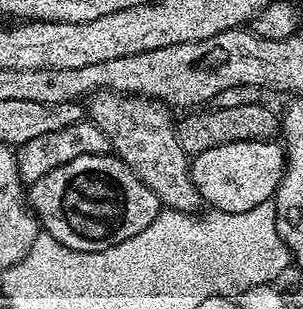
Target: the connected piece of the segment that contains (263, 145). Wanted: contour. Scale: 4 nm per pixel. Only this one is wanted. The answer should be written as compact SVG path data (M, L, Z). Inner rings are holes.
M267 140L264 142L233 142L231 146L221 146L220 148L212 148L208 152L197 155L196 162L204 172L204 188L208 190L209 205L214 205L215 211L222 214L233 214L241 216L244 212L248 212L248 208L256 208L260 204L271 201L274 192L277 190L282 173L286 165L286 155L283 147L277 146L277 141Z

